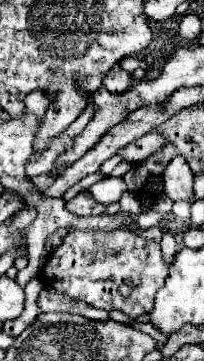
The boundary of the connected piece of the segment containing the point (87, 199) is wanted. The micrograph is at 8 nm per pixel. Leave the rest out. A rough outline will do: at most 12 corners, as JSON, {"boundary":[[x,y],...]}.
{"boundary":[[78,192],[66,210],[76,216],[102,214],[106,206]]}

